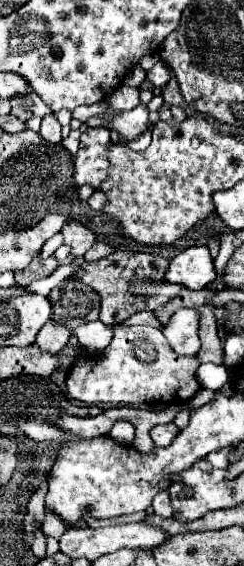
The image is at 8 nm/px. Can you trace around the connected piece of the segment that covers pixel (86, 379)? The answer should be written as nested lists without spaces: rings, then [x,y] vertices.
[[[113,327],[111,343],[99,355],[85,355],[81,363],[73,365],[67,375],[67,393],[69,397],[83,401],[87,405],[143,405],[153,401],[183,403],[191,399],[199,381],[195,379],[195,369],[199,367],[197,355],[185,357],[177,355],[161,329],[153,327]]]

